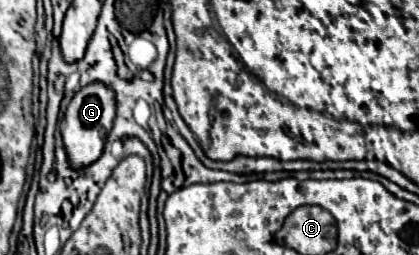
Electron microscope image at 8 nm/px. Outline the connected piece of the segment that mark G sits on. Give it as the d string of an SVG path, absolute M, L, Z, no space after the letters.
M95 82L81 88L73 96L73 100L65 110L65 130L61 132L67 160L73 170L83 170L91 166L95 160L99 160L99 156L103 154L107 134L113 126L113 118L115 118L115 98L107 86Z

